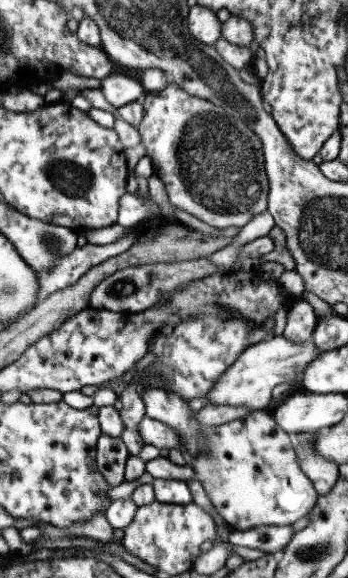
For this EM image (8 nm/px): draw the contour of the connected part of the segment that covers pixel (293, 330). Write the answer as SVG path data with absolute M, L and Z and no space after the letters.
M298 294L293 295L293 302L286 312L286 322L282 336L295 343L307 341L315 329L317 320L318 317L316 317L311 306Z

